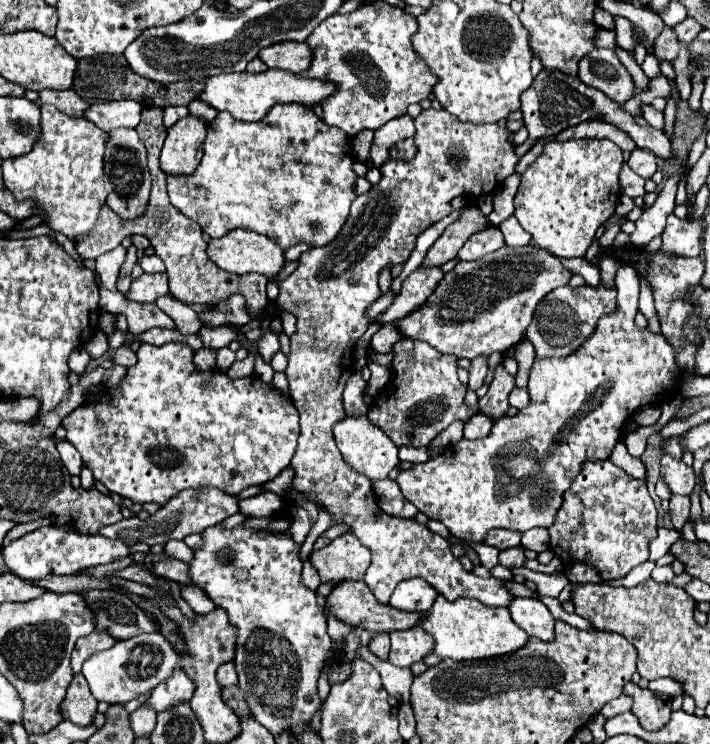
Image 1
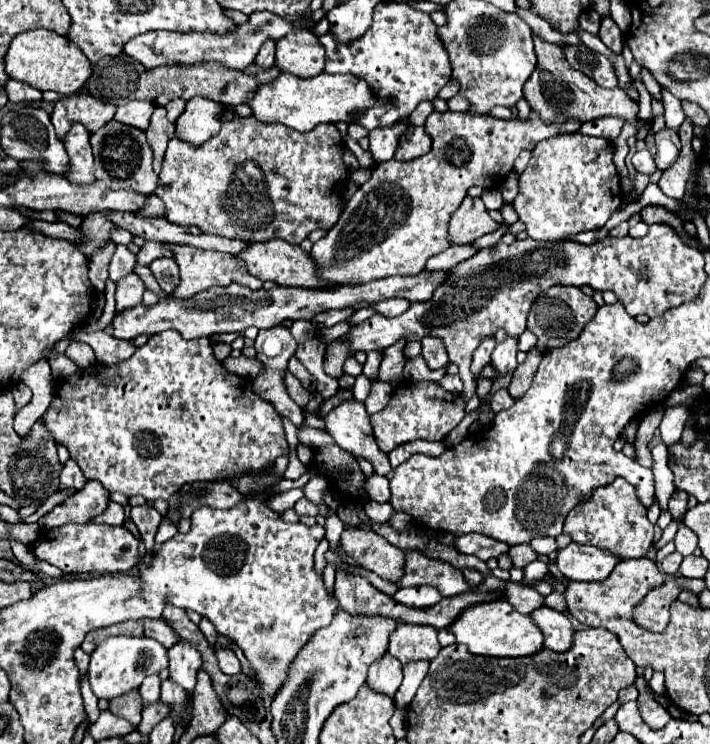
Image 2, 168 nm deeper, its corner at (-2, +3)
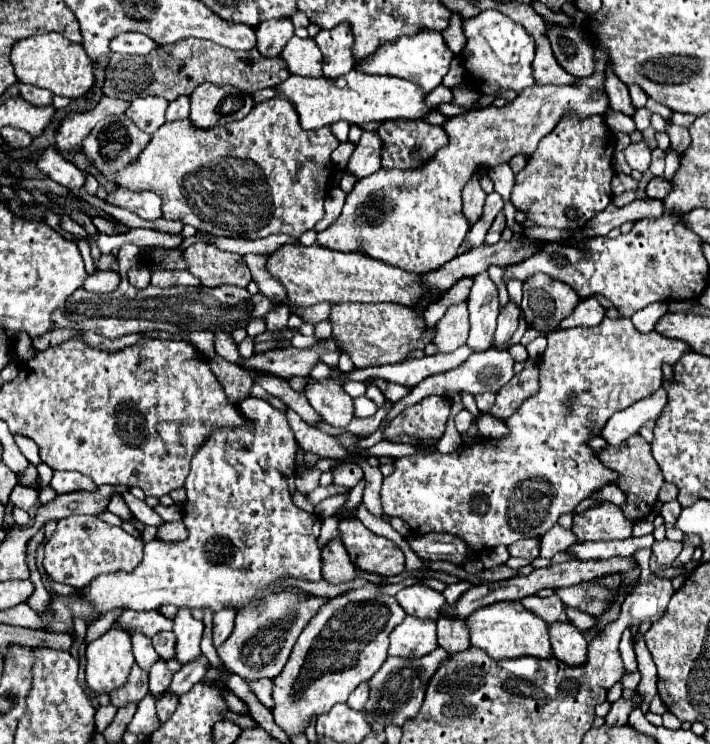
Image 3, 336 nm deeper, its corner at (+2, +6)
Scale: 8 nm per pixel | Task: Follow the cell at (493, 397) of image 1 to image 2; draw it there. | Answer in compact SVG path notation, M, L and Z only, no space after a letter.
M506 337L502 343L496 345L492 353L492 365L498 375L512 373L516 369L516 353L518 353L518 337Z

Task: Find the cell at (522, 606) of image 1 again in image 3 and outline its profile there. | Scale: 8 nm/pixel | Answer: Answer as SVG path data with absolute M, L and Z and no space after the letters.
M552 622L548 628L554 656L570 666L580 666L586 660L586 638L582 632L568 622Z

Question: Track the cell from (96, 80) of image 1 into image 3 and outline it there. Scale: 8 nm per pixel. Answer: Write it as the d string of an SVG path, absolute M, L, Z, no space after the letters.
M186 38L182 42L166 44L148 56L110 56L102 92L104 96L128 102L142 96L162 96L166 100L176 100L182 94L190 96L192 90L202 82L210 82L214 86L230 84L238 90L244 90L246 94L254 94L258 90L274 86L274 82L282 82L282 78L288 76L290 72L286 70L286 62L282 62L282 58L262 58L262 54L256 48L246 52L234 52L210 40Z

